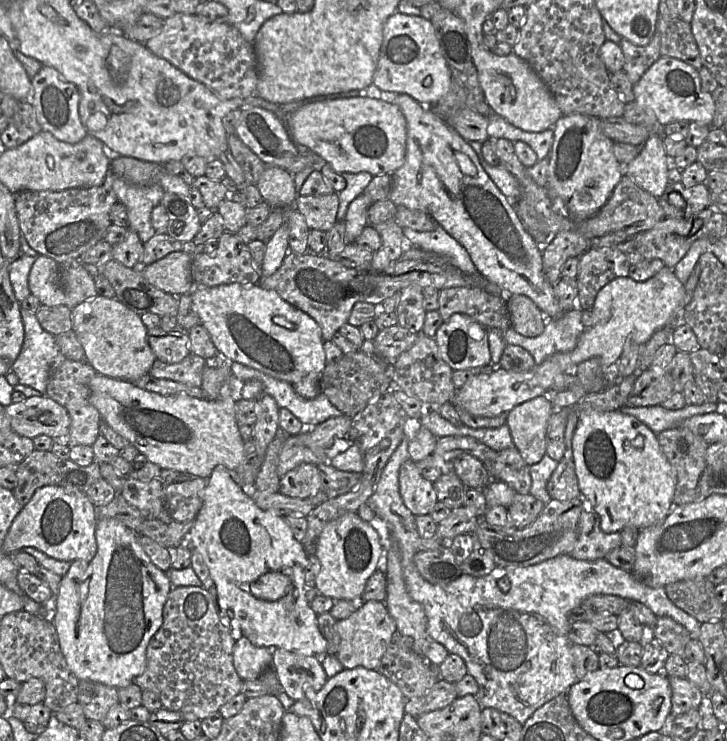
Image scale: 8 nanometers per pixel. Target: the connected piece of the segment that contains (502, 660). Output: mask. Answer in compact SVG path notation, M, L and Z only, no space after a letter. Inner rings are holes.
M404 438L385 465L367 502L378 521L390 531L400 552L406 589L410 597L424 608L429 638L465 661L468 674L478 683L475 697L482 709L497 709L524 724L538 708L566 693L578 681L568 637L571 624L568 616L590 595L616 595L640 602L657 618L670 617L684 626L692 639L698 637L701 623L675 606L667 597L665 587L647 586L631 572L613 566L605 559L586 561L561 554L526 567L496 566L483 577L462 573L448 584L427 582L414 563L421 540L415 525L416 516L406 507L399 491L399 470L409 460L408 440ZM505 576L511 584L506 593L497 585L497 581Z

